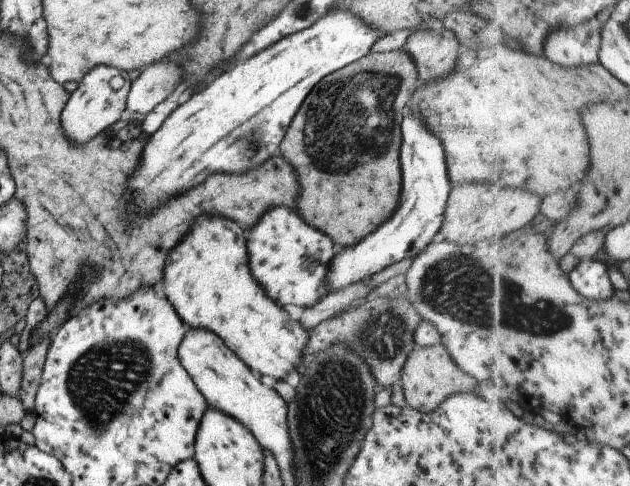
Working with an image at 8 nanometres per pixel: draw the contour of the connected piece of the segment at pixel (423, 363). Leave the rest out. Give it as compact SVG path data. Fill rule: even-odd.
M442 344L418 346L413 350L405 361L400 382L407 405L424 413L437 410L444 400L455 394L479 393L477 380L460 370L460 366L457 366L449 351Z

